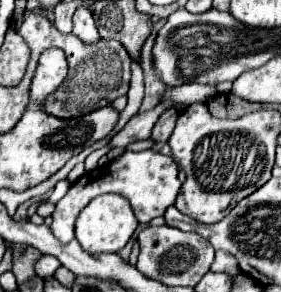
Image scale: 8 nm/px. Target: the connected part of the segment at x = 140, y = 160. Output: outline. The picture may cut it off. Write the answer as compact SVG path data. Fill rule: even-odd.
M126 150L120 158L108 162L108 164L104 164L104 166L92 170L92 172L86 172L80 180L76 180L70 186L66 196L62 200L58 200L58 204L56 204L50 228L60 242L74 240L74 222L76 222L78 214L82 212L82 208L92 198L106 194L106 192L114 192L114 194L128 198L138 222L142 226L148 226L148 222L152 218L164 216L166 208L176 202L178 190L180 190L178 168L176 168L176 162L170 156L164 156L164 154L154 152L154 150L144 150L144 152L128 152Z

